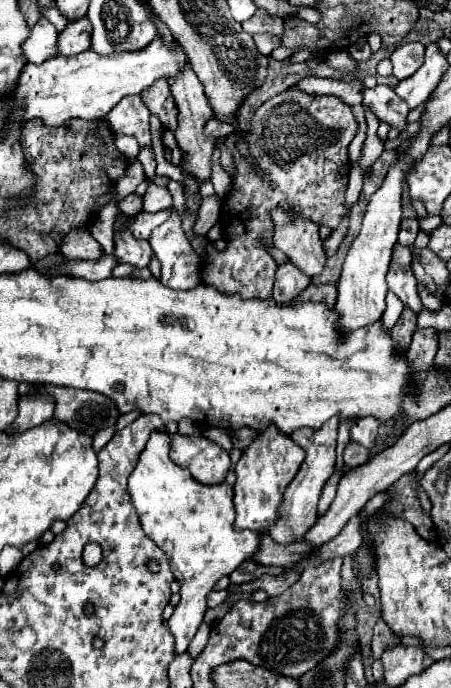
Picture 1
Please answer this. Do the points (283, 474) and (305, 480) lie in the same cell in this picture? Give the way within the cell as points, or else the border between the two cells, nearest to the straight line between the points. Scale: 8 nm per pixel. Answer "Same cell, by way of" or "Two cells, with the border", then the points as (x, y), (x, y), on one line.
Two cells, with the border (267, 532), (271, 524), (277, 519), (278, 509), (283, 501), (287, 486), (290, 486), (305, 459), (305, 451), (291, 438), (291, 435)

